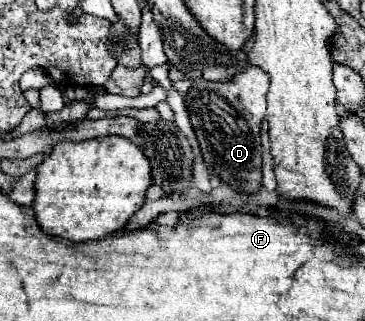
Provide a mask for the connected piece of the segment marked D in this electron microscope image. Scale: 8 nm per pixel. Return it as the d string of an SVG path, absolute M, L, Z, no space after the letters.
M247 67L229 83L195 79L185 95L185 107L195 129L205 165L239 193L257 193L263 179L261 121L265 117L265 95L269 89L267 73Z

